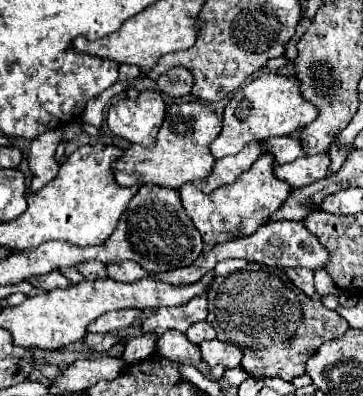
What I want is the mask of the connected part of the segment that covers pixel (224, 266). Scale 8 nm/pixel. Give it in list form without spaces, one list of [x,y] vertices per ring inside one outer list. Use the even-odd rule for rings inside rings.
[[[227,259],[220,261],[215,266],[213,271],[216,275],[229,275],[235,271],[244,270],[247,266],[247,261],[244,259]]]

